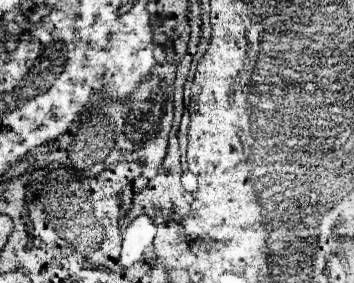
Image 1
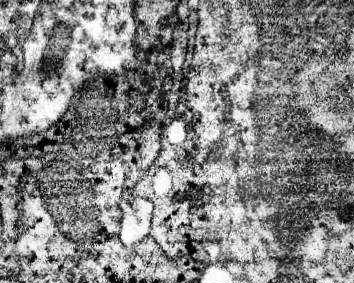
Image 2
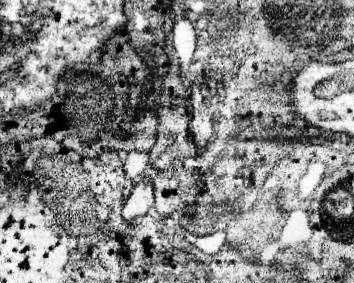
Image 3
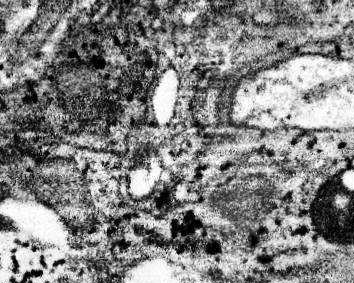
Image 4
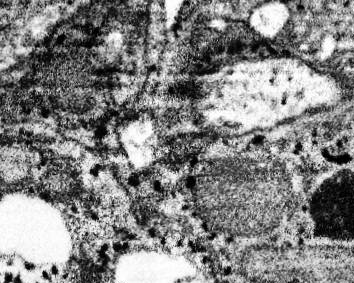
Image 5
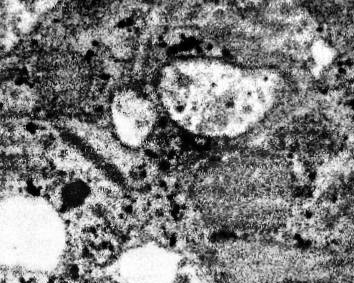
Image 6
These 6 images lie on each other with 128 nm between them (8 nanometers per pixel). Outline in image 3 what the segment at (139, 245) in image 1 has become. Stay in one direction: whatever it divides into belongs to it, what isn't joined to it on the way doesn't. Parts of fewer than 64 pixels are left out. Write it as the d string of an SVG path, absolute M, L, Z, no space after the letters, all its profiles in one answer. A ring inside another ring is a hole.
M138 182L130 192L122 214L126 220L132 220L136 216L144 216L152 206L154 206L152 182Z

